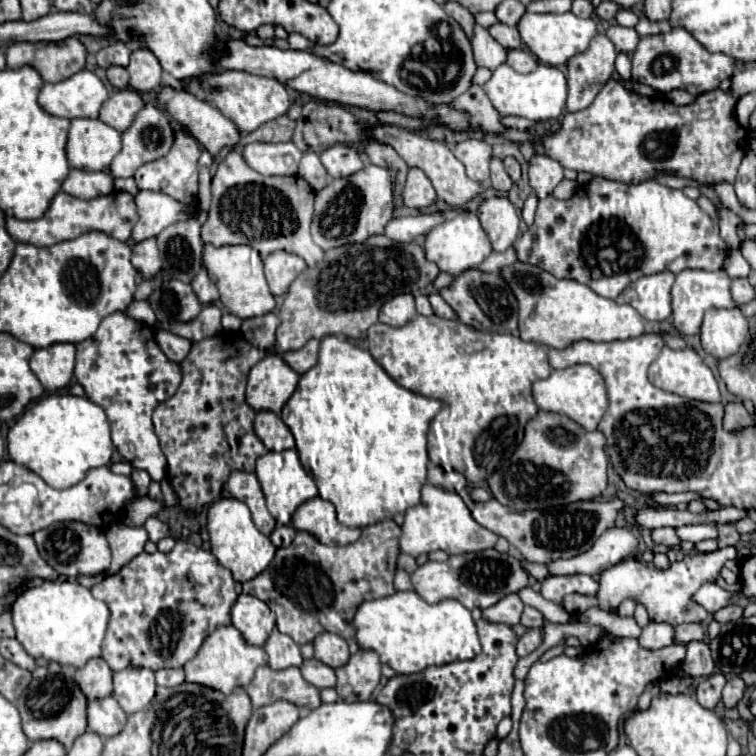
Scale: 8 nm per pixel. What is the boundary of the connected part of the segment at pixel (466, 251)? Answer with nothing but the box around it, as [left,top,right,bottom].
[424,212,492,276]

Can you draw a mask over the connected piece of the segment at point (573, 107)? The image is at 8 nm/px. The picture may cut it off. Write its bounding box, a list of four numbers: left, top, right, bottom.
[568,34,614,112]

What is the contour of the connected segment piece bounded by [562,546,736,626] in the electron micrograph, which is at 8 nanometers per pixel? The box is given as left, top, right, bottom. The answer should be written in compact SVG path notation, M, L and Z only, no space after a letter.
M726 546L726 548L720 548L716 552L708 552L708 554L690 552L680 562L672 562L664 570L652 568L646 562L640 562L640 560L622 560L616 566L612 566L612 568L608 568L600 574L600 580L598 580L600 588L594 596L568 594L562 600L562 608L572 616L582 614L592 606L598 606L606 612L614 612L620 606L622 600L630 598L636 604L644 604L648 614L650 614L650 620L654 620L654 622L668 622L672 626L678 626L680 622L702 622L702 620L706 620L708 612L702 606L692 604L690 596L704 582L716 582L716 578L720 574L720 568L724 566L724 562L728 558L736 558L736 548Z

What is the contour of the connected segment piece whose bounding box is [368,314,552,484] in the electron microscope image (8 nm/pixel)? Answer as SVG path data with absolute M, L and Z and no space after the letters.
M416 316L412 322L392 328L374 324L368 328L368 350L380 366L404 388L442 402L440 412L430 422L428 456L436 464L436 448L448 448L450 466L460 470L470 482L486 480L502 460L508 460L522 442L524 424L536 416L538 406L532 398L532 384L548 378L552 368L548 364L548 348L534 342L524 342L510 334L482 334L458 320L438 316Z

